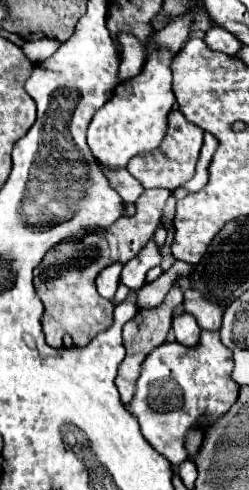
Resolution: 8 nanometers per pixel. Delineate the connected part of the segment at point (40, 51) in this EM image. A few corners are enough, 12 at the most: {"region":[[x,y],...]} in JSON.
{"region":[[34,40],[22,46],[30,62],[50,58],[60,42]]}

